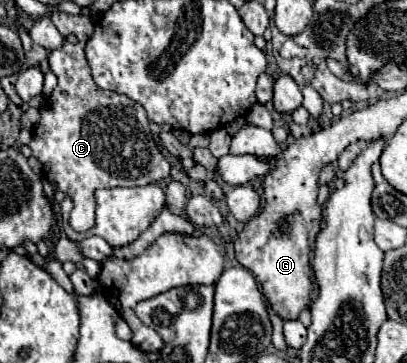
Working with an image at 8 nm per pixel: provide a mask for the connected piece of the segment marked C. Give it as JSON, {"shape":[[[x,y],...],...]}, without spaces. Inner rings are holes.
{"shape":[[[65,40],[65,44],[49,54],[51,70],[55,72],[59,84],[55,86],[53,94],[47,98],[45,106],[41,108],[41,120],[33,130],[33,140],[29,144],[33,156],[41,162],[43,174],[49,180],[55,180],[57,190],[65,192],[73,200],[71,210],[71,226],[77,232],[87,232],[95,224],[96,202],[93,192],[97,188],[113,188],[113,186],[143,186],[151,182],[165,180],[171,174],[171,164],[161,154],[151,130],[149,120],[143,106],[137,106],[131,98],[115,92],[101,90],[93,78],[89,64],[85,60],[85,44],[77,42],[71,44]]]}

